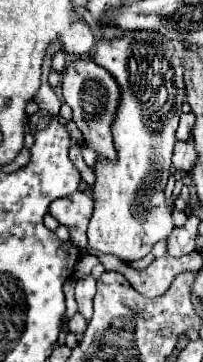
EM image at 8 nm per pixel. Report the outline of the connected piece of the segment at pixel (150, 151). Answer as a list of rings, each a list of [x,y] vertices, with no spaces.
[[[127,32],[119,40],[97,42],[93,52],[93,60],[115,76],[123,96],[113,122],[113,140],[119,158],[117,162],[101,160],[95,166],[97,182],[91,190],[95,210],[89,222],[87,238],[89,248],[103,254],[115,254],[123,262],[145,258],[151,248],[159,240],[165,240],[173,230],[171,210],[165,204],[165,194],[161,188],[165,188],[165,178],[169,178],[171,154],[177,140],[175,130],[181,116],[177,110],[173,110],[173,114],[169,114],[169,122],[161,122],[161,126],[153,126],[153,122],[145,118],[145,110],[141,110],[141,102],[137,102],[137,94],[133,94],[133,78],[129,78],[129,58],[133,58],[133,50],[137,50],[137,46],[141,46],[141,34]]]

